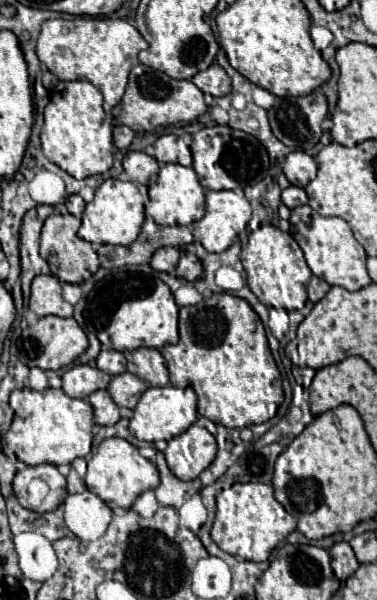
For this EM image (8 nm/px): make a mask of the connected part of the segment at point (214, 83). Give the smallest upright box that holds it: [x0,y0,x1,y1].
[193,64,231,96]

